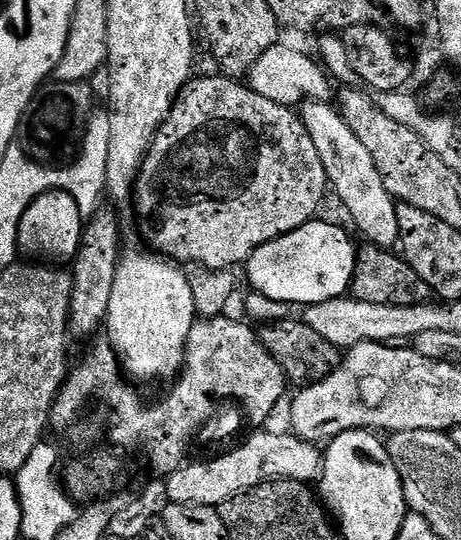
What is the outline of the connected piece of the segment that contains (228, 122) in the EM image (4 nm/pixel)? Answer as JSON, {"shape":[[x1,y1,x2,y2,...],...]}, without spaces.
{"shape":[[226,76,214,77,192,77,181,93,176,96,173,108,155,134,153,144,143,161,143,167,139,169,139,176,135,179,133,206,139,209,139,214,143,217,143,230,151,241,149,246,152,251,179,264,208,266,214,270,231,270,236,268,235,266,242,267,246,264,262,245,269,244,270,241,275,241,287,233,292,233,314,219,320,213,318,212,319,205,323,202,323,193,328,193,329,183,325,164,321,164,321,156,317,156,317,144,309,140,309,132,305,128,302,117,292,107,282,106,273,100,265,100,265,96,261,96,242,81]]}

